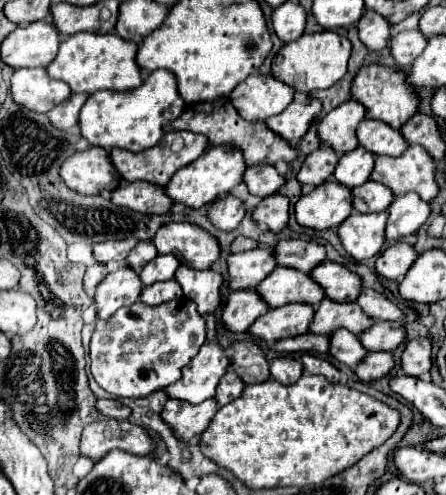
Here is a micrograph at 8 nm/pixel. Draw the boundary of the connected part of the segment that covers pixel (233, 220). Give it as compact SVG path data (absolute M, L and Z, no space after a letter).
M226 194L218 200L214 200L208 208L210 222L222 232L234 232L238 228L240 220L244 218L244 214L246 214L244 202L232 194Z

